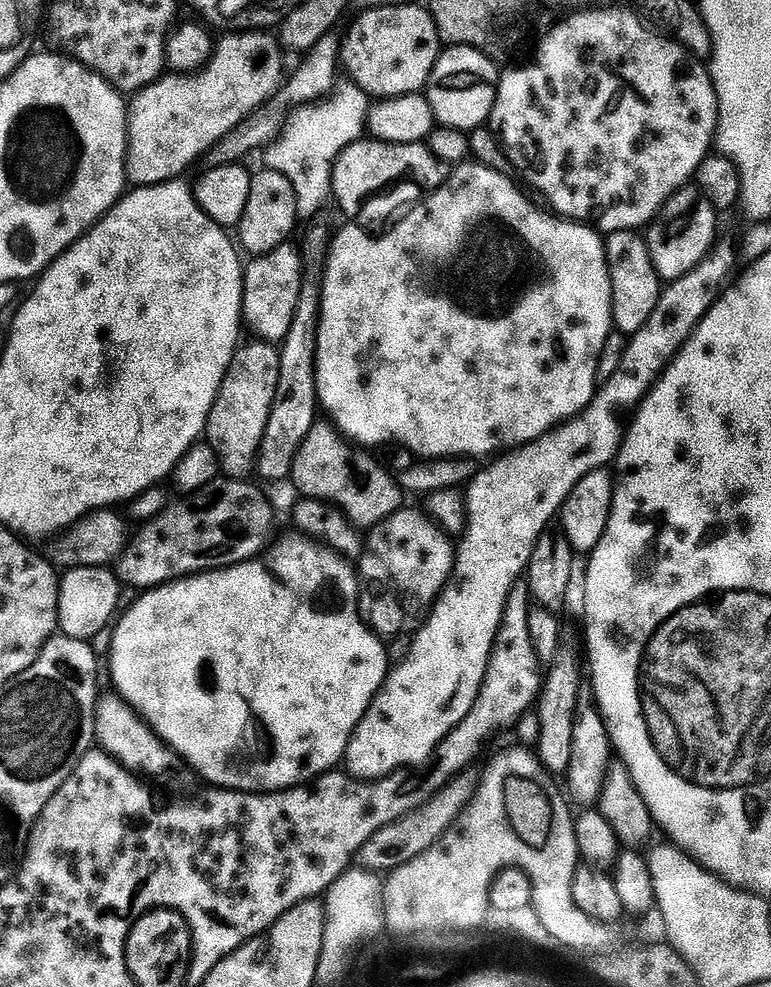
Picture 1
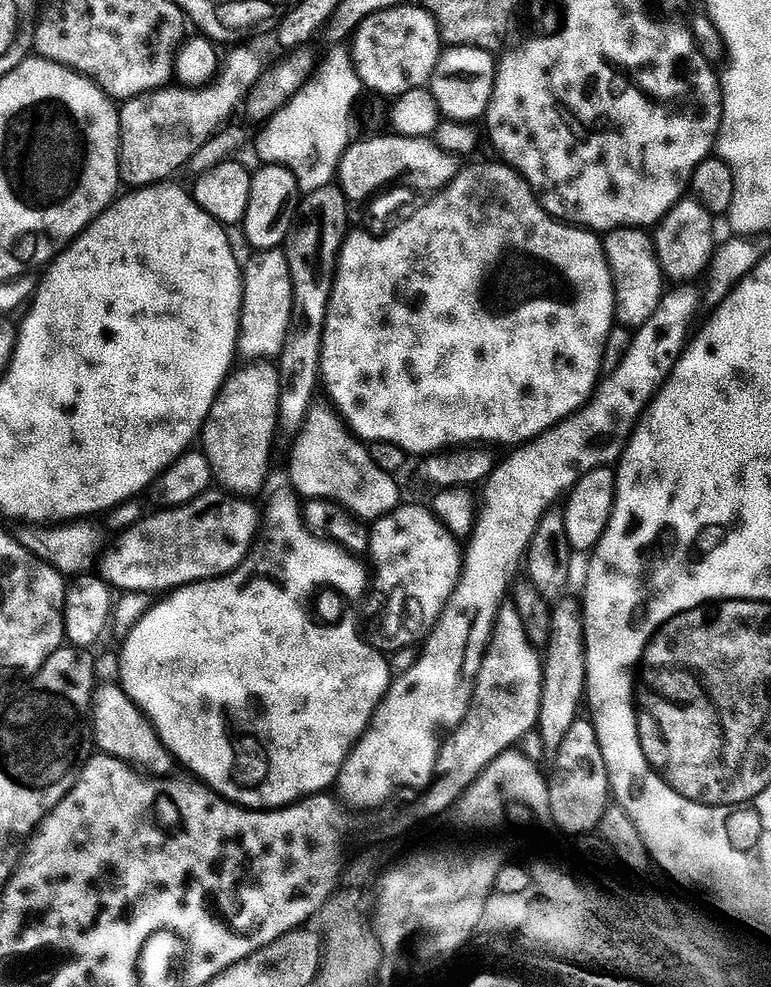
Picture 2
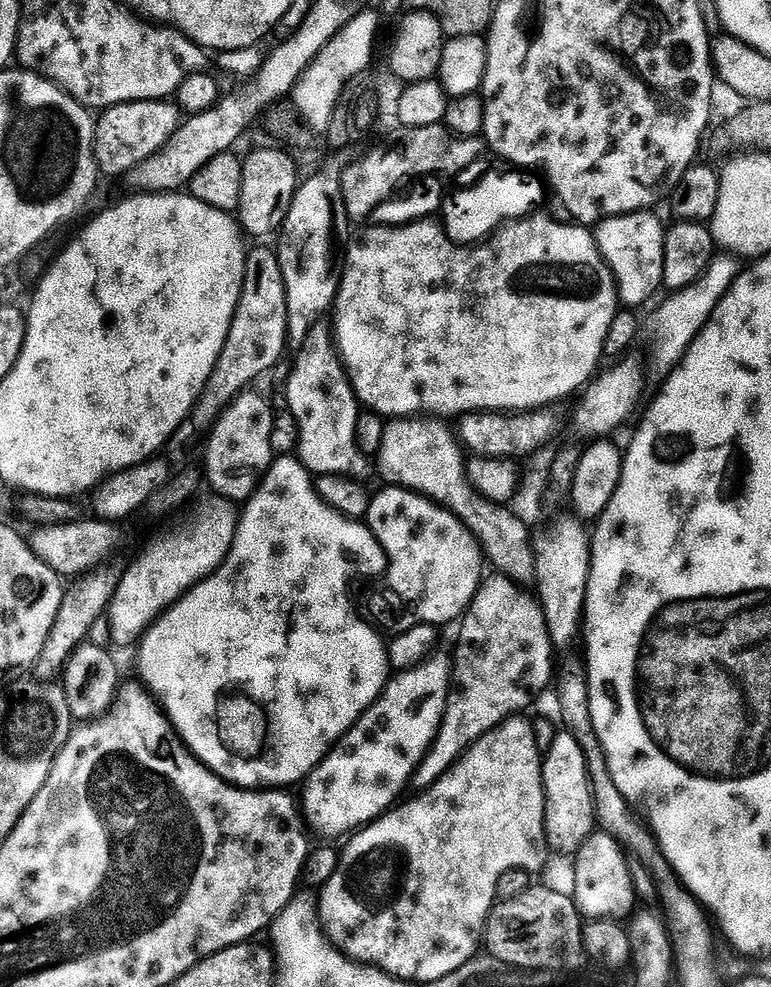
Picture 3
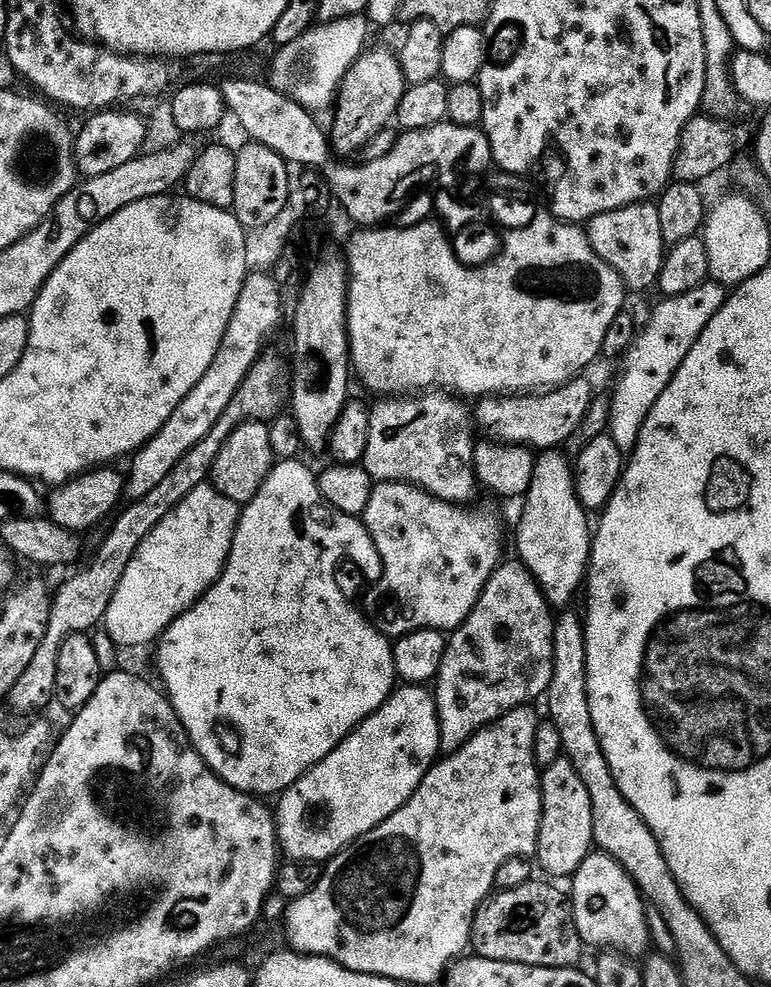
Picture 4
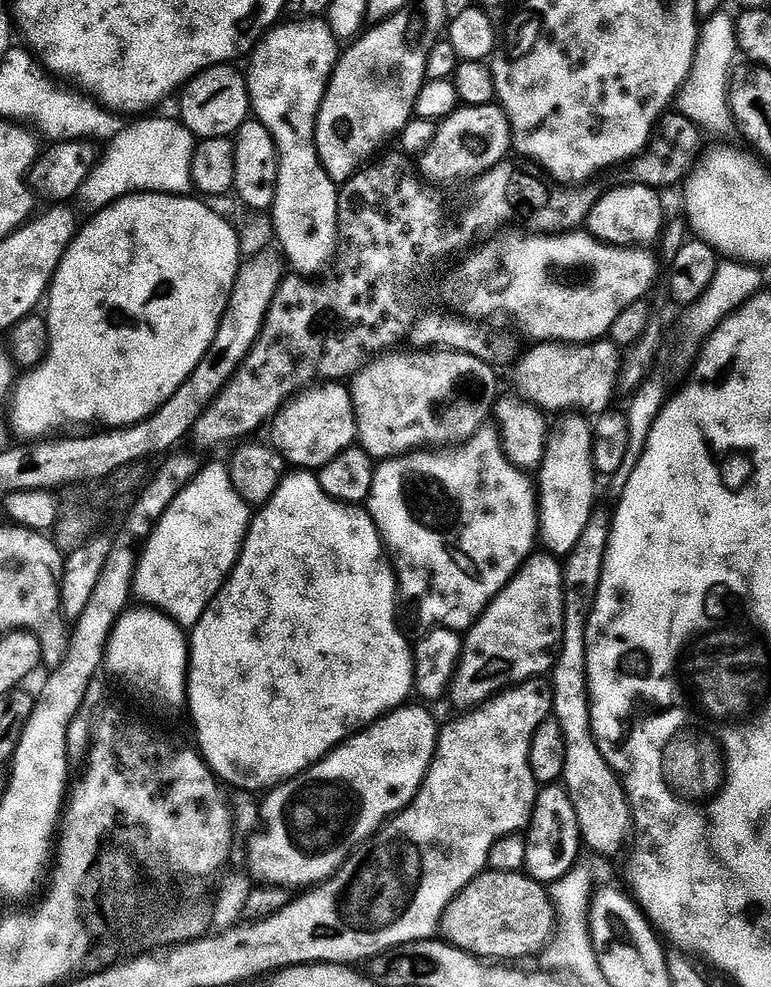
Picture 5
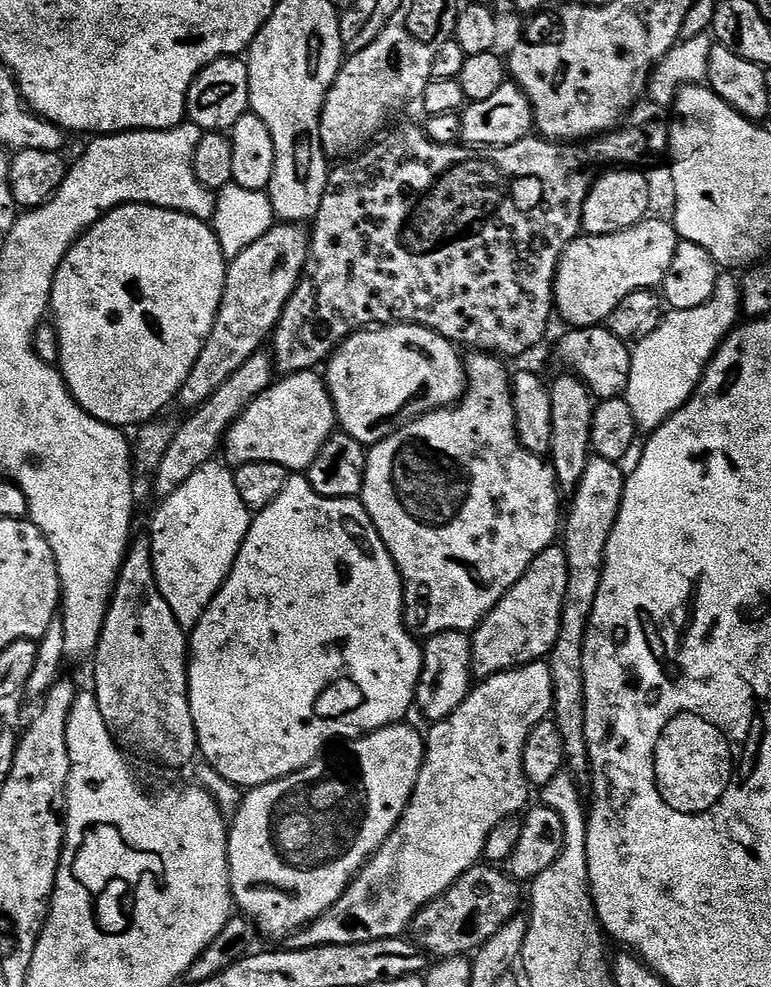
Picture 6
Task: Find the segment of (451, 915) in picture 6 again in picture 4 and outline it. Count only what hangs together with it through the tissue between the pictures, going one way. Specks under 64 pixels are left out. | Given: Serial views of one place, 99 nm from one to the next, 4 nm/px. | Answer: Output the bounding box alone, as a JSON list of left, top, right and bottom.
[471,882,586,968]

